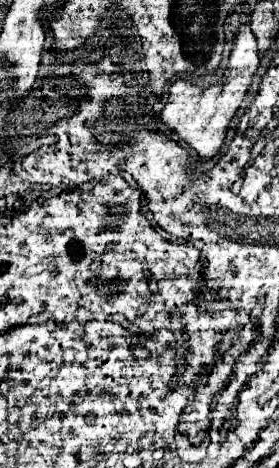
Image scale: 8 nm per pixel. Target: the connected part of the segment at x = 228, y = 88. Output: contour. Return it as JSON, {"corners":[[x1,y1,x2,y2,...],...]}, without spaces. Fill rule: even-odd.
{"corners":[[244,24,244,26,240,26,240,32,236,36,234,50,228,60,228,70,224,70,222,82,218,86,200,88,200,86,192,86,188,80,176,80,170,86,168,102,164,104,164,110,160,114,162,122,168,126,168,130,176,132,186,144,190,144,190,148,194,148,198,152,200,160,210,160,222,148,228,126,250,88,250,82,252,82,252,76,254,76,258,64,260,64,260,58,256,54,254,34,252,34,250,26]]}

